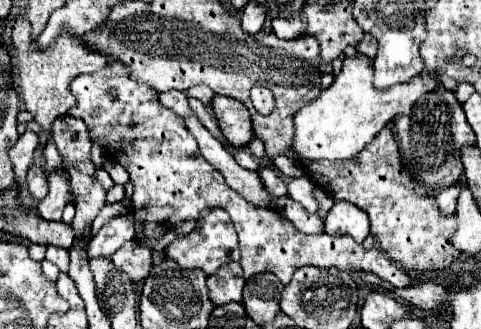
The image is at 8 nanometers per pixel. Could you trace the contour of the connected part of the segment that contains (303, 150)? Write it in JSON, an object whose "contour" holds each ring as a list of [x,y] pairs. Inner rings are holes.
{"contour":[[[366,55],[346,57],[342,63],[342,71],[334,79],[334,83],[294,115],[292,153],[296,155],[296,159],[300,161],[352,159],[396,115],[408,113],[408,109],[418,101],[422,93],[438,89],[438,81],[434,81],[430,73],[424,71],[416,81],[410,81],[408,85],[394,85],[392,89],[378,91],[372,85],[372,71],[374,71],[372,59],[368,59]]]}

